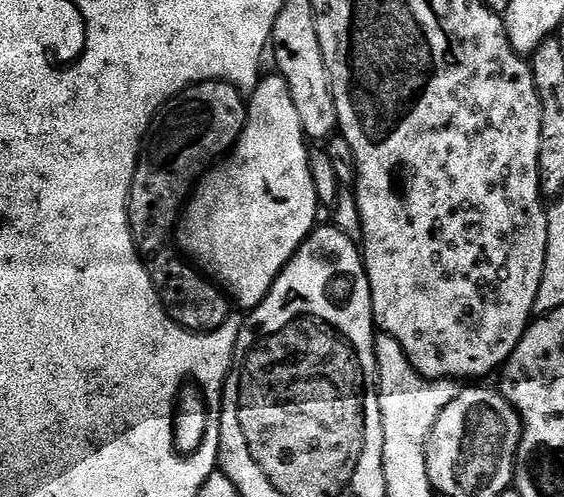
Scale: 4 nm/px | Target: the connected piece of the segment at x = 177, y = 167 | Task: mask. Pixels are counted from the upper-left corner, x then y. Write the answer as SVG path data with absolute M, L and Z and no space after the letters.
M215 81L188 87L155 115L154 122L151 123L150 130L142 141L142 150L138 152L138 164L130 186L128 208L134 244L138 247L138 253L146 264L168 317L172 317L172 321L176 321L189 331L205 333L220 329L220 325L224 325L226 318L232 314L232 303L211 280L195 270L176 250L176 228L184 210L184 204L189 200L198 180L238 142L246 124L247 106L243 92L233 87L231 83Z

